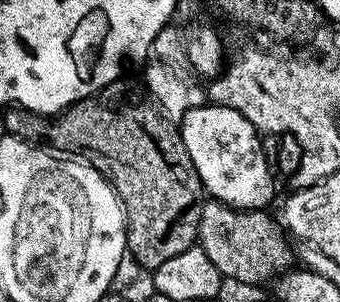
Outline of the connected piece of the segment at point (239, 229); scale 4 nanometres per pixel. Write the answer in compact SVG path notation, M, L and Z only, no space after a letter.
M213 199L207 200L205 207L203 207L200 211L200 231L198 232L197 244L204 251L204 255L208 255L208 259L212 259L212 263L215 265L216 271L220 271L223 278L230 280L231 277L232 280L239 281L239 283L242 285L262 285L265 283L265 281L267 281L267 283L273 282L275 279L281 277L283 273L290 272L292 266L295 264L296 261L295 246L293 244L290 246L289 243L286 242L287 234L284 232L283 226L279 224L277 220L275 220L276 222L274 222L273 219L269 217L268 213L269 212L266 211L234 209L232 206L225 205L224 202Z

